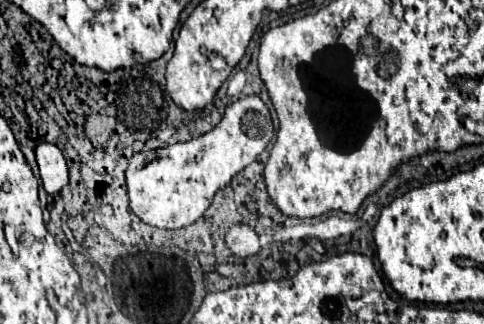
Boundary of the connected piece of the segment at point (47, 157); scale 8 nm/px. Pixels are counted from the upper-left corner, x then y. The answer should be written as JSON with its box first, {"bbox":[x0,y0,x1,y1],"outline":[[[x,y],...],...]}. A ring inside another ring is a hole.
{"bbox":[36,142,68,194],"outline":[[[42,142],[36,146],[36,162],[44,190],[48,194],[58,194],[68,184],[68,166],[62,150],[54,144]]]}

